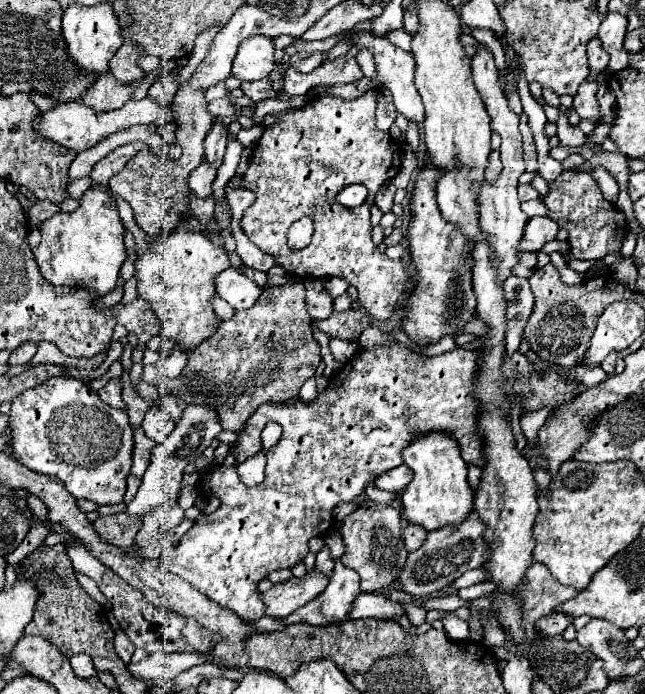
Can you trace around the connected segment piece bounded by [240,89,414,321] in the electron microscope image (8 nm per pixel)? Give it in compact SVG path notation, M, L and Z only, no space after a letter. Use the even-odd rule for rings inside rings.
M370 89L366 91L362 97L352 99L352 101L336 99L336 97L330 97L330 95L326 95L326 97L316 97L316 99L312 99L308 105L304 105L302 109L294 109L294 111L290 111L290 113L284 113L284 119L280 119L280 121L276 121L274 125L266 127L262 139L258 141L258 145L253 149L251 163L248 167L248 189L256 193L256 201L244 211L244 215L242 215L242 219L240 219L240 227L244 229L244 233L250 237L250 241L252 241L254 245L258 245L258 247L260 247L262 251L266 251L266 253L272 253L272 255L278 259L278 265L282 265L288 273L296 273L296 275L300 275L300 277L344 277L344 279L348 279L350 285L354 285L354 287L358 289L358 301L360 301L360 305L362 305L374 319L384 321L384 319L388 319L388 317L392 315L392 311L394 311L394 307L396 307L396 301L398 301L404 293L408 293L408 289L412 291L414 285L410 285L412 277L410 277L410 273L406 271L404 261L396 261L396 259L390 259L386 253L380 253L380 249L374 245L372 235L370 235L370 233L372 233L370 207L372 207L372 203L374 203L374 195L376 195L376 191L378 191L384 183L388 183L390 179L394 179L396 173L398 173L398 169L400 169L400 145L390 137L390 133L382 133L382 131L378 131L376 125L374 125L377 94L378 91L376 91L376 89ZM350 183L360 183L360 185L366 185L366 189L368 189L368 199L366 199L360 207L354 207L354 209L342 207L342 205L338 205L338 203L334 201L336 193L342 191L342 189L344 189L346 185L350 185ZM302 215L312 215L312 217L314 217L314 235L312 235L312 241L310 241L310 245L308 245L306 249L296 251L296 249L290 249L290 247L288 247L286 233L288 233L290 225L292 225L294 221L298 221Z

